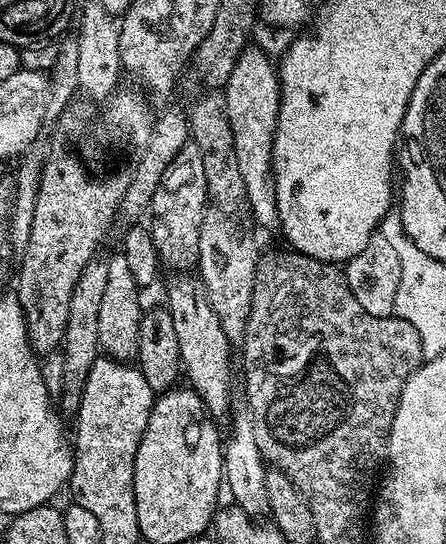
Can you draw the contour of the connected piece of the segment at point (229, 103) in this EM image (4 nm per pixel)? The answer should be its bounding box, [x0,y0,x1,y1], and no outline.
[222,45,280,227]

